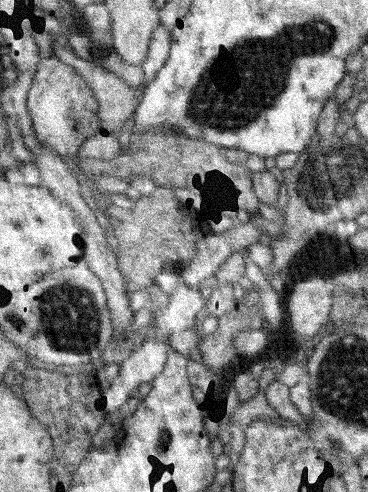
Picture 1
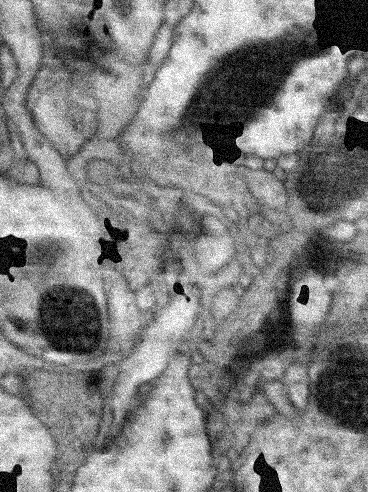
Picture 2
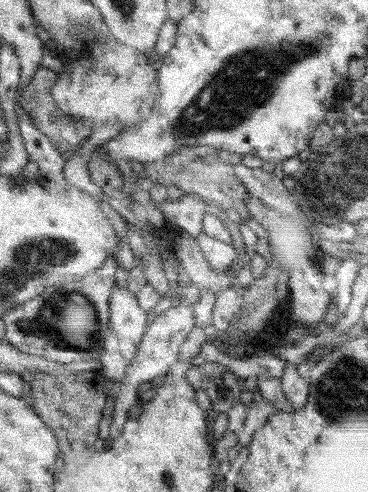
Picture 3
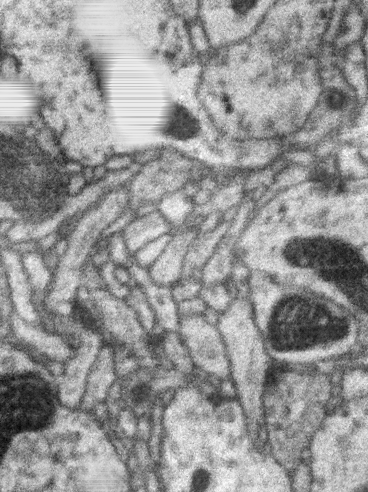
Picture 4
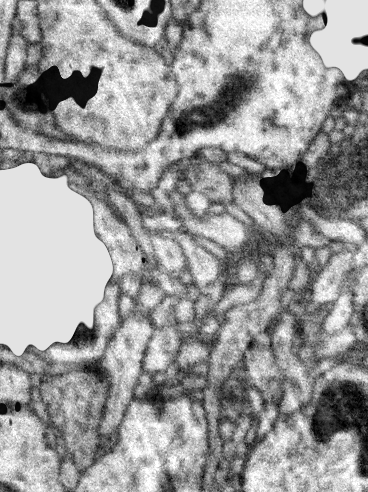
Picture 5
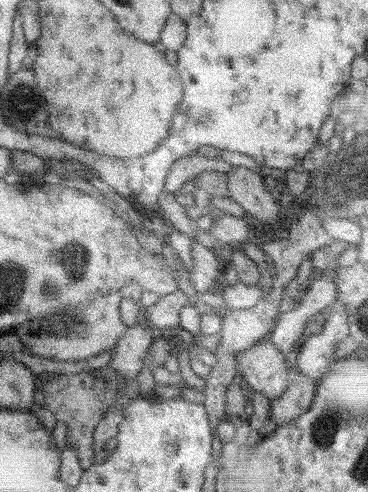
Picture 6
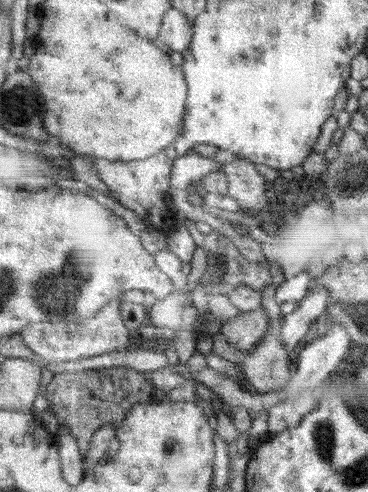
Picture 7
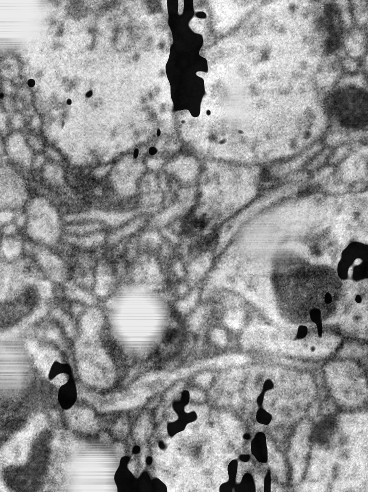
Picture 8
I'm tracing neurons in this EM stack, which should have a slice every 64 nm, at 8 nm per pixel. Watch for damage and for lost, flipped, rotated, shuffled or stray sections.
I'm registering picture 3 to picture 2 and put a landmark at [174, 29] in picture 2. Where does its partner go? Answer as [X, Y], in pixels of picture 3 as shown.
[174, 29]

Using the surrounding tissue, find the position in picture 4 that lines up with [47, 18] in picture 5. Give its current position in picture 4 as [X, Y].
[320, 18]

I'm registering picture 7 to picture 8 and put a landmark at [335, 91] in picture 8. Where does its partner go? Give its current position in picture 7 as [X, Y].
[32, 91]

